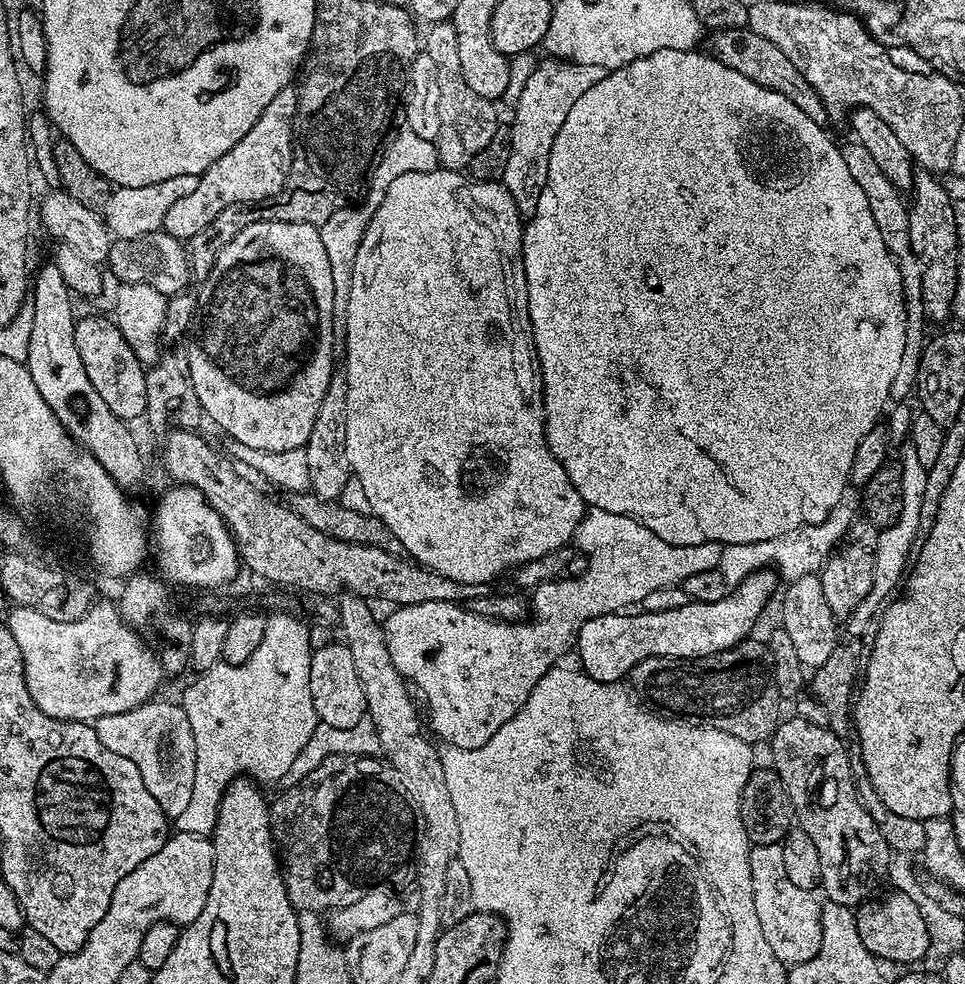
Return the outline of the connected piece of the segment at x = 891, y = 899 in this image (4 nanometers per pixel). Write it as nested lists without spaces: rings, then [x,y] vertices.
[[[892,890],[880,898],[870,898],[857,907],[855,925],[862,944],[877,959],[892,962],[923,961],[929,948],[928,930],[913,900],[904,893]]]

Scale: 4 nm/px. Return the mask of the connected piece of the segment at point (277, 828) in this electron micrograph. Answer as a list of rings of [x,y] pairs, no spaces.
[[[332,756],[326,758],[316,770],[311,770],[306,778],[296,785],[283,789],[281,796],[271,801],[272,838],[278,853],[280,867],[284,873],[284,885],[290,902],[297,912],[319,912],[327,914],[334,908],[345,908],[350,902],[358,902],[367,892],[375,888],[389,887],[401,890],[413,883],[416,875],[416,837],[418,835],[418,809],[413,804],[406,786],[402,786],[402,778],[383,759],[375,756]]]

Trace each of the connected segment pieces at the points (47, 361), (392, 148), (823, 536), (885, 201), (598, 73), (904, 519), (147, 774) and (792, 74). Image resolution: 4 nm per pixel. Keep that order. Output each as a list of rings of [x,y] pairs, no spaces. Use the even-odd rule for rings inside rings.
[[[48,262],[40,269],[35,269],[34,279],[30,284],[30,307],[32,310],[32,325],[30,326],[30,346],[26,363],[30,378],[34,378],[34,386],[38,386],[38,394],[42,394],[46,406],[54,410],[54,414],[76,442],[98,462],[102,462],[102,468],[106,470],[114,482],[120,488],[132,490],[132,487],[144,476],[144,456],[140,453],[140,444],[136,436],[131,432],[129,425],[120,420],[106,402],[102,402],[102,394],[94,390],[94,382],[86,375],[86,366],[82,366],[82,354],[78,354],[78,346],[74,342],[76,333],[77,313],[72,313],[73,293],[66,286],[66,278],[58,270],[55,262]]]
[[[406,126],[401,127],[401,132],[398,132],[391,137],[386,151],[380,157],[380,163],[372,169],[367,189],[362,199],[356,202],[361,204],[353,203],[351,206],[334,210],[334,214],[330,214],[330,218],[326,218],[326,222],[319,225],[322,246],[326,246],[326,258],[330,258],[330,275],[334,277],[334,338],[337,342],[343,341],[346,330],[346,302],[350,298],[354,258],[358,258],[358,246],[366,234],[366,226],[370,226],[370,218],[374,218],[374,210],[382,206],[382,198],[386,198],[386,190],[390,182],[394,182],[394,178],[407,172],[433,172],[441,167],[438,150],[433,141],[421,138]]]
[[[844,495],[821,524],[795,528],[778,538],[766,538],[766,542],[746,542],[745,544],[726,544],[720,559],[720,573],[729,586],[741,584],[750,574],[759,568],[771,568],[778,573],[779,579],[791,582],[798,578],[815,576],[824,567],[828,557],[843,540],[846,530],[857,519],[858,508],[851,495]]]
[[[850,142],[849,144],[841,147],[843,161],[849,167],[849,173],[853,175],[854,182],[858,183],[858,186],[865,193],[870,214],[873,215],[874,222],[877,223],[878,230],[881,231],[882,242],[886,245],[886,250],[894,259],[895,266],[897,266],[900,277],[902,277],[904,301],[907,304],[906,347],[902,350],[902,359],[898,362],[898,371],[893,377],[893,385],[890,386],[889,394],[889,399],[895,403],[895,401],[900,402],[913,395],[918,366],[926,343],[926,335],[924,336],[926,317],[921,298],[921,270],[910,246],[909,212],[905,199],[903,201],[901,198],[903,196],[901,191],[886,178],[882,170],[876,165],[875,159],[871,157],[871,153],[868,153],[865,147],[855,142]]]
[[[555,58],[545,61],[525,78],[520,88],[520,97],[516,100],[516,117],[510,123],[510,162],[506,162],[502,181],[510,198],[514,198],[514,206],[524,218],[538,210],[538,198],[548,177],[550,150],[554,146],[554,138],[558,138],[558,130],[562,130],[562,122],[566,122],[566,114],[570,114],[570,106],[574,106],[574,102],[578,102],[578,98],[582,98],[590,86],[602,82],[606,75],[606,69],[602,66],[582,66]]]
[[[905,443],[903,447],[904,449],[901,450],[900,457],[898,457],[898,463],[902,470],[902,514],[898,514],[898,522],[894,522],[890,527],[880,532],[876,547],[876,561],[874,562],[874,582],[870,586],[870,594],[866,594],[866,598],[857,605],[846,621],[846,627],[852,636],[860,636],[868,627],[868,631],[873,627],[882,605],[893,595],[892,587],[896,583],[898,583],[897,585],[901,583],[902,577],[909,567],[910,557],[914,552],[916,535],[920,529],[918,513],[922,510],[922,494],[926,490],[928,470],[922,466],[922,462],[918,462],[918,454],[914,454],[912,444]]]
[[[153,698],[146,704],[140,704],[134,710],[126,710],[122,714],[106,714],[94,722],[98,739],[106,750],[114,750],[114,754],[122,754],[122,758],[130,758],[134,766],[138,766],[138,774],[142,774],[142,782],[146,782],[146,790],[154,794],[154,798],[162,806],[164,815],[174,818],[186,810],[190,803],[190,793],[194,790],[194,770],[196,769],[196,751],[194,750],[194,730],[190,730],[190,718],[186,718],[186,710],[179,703]]]
[[[724,28],[715,29],[710,42],[710,54],[724,66],[737,70],[751,81],[771,89],[775,93],[783,94],[790,102],[797,106],[812,122],[825,129],[830,119],[828,108],[821,100],[821,96],[814,90],[810,82],[799,73],[794,62],[787,58],[786,54],[779,50],[774,42],[767,41],[760,34],[755,34],[751,28]]]

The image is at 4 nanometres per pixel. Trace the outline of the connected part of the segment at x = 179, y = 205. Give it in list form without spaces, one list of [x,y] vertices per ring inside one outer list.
[[[295,87],[278,90],[278,95],[271,100],[270,106],[266,106],[266,110],[262,110],[262,118],[250,126],[249,132],[199,176],[198,186],[194,186],[191,194],[170,206],[163,232],[187,242],[198,234],[198,230],[206,230],[206,226],[210,226],[210,222],[226,210],[226,206],[258,204],[277,196],[292,165],[292,122],[296,119],[297,106]]]

